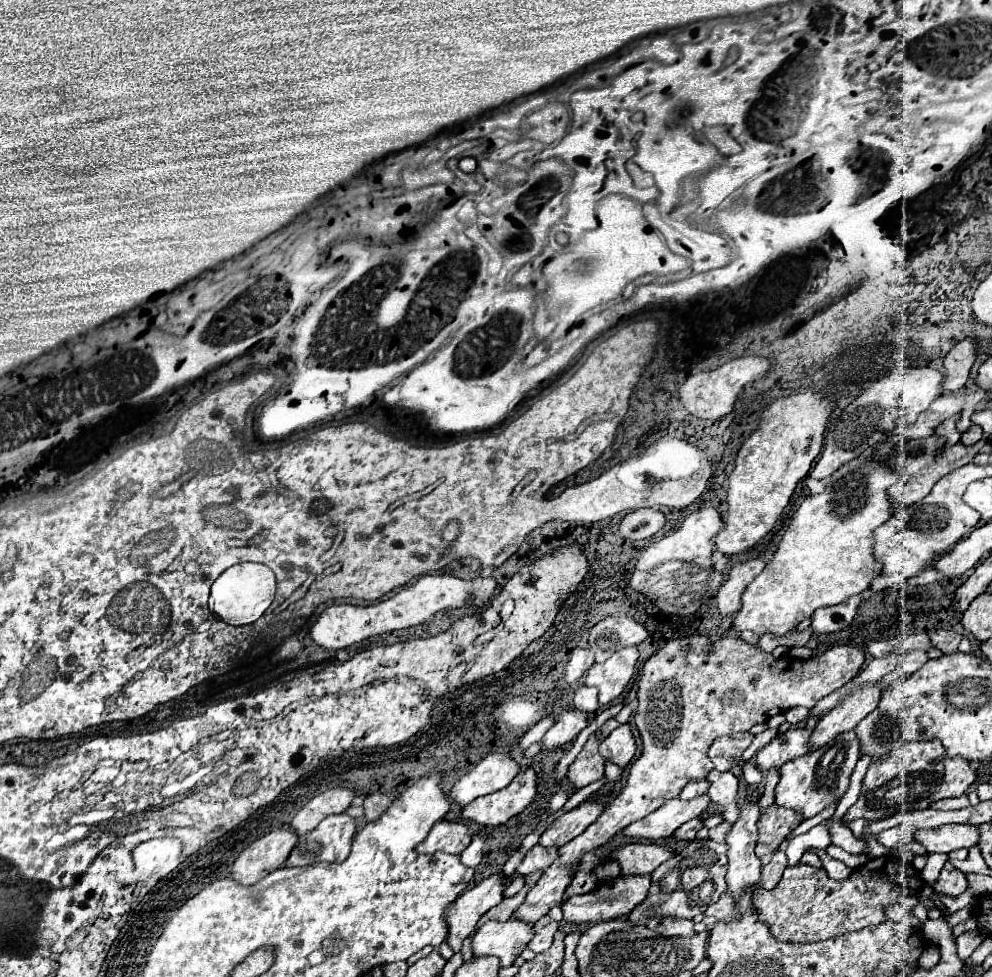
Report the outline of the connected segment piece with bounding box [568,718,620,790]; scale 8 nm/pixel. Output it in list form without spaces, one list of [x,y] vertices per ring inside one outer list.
[[[610,718],[600,730],[596,730],[588,738],[588,742],[582,748],[582,752],[576,756],[574,764],[570,764],[568,782],[570,782],[570,786],[574,790],[580,790],[580,788],[584,788],[584,786],[588,786],[588,784],[592,784],[592,782],[596,782],[596,780],[600,780],[604,776],[604,762],[606,760],[600,756],[598,746],[618,726],[620,724],[614,718]]]

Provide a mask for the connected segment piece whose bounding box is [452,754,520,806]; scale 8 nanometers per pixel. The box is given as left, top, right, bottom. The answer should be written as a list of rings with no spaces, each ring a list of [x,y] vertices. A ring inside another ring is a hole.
[[[488,754],[452,788],[452,798],[466,806],[472,800],[502,790],[518,774],[520,766],[510,754]]]

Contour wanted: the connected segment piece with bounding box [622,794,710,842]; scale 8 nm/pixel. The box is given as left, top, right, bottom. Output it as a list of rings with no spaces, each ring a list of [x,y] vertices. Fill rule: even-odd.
[[[708,794],[688,800],[688,802],[680,798],[672,798],[672,802],[666,802],[666,806],[660,806],[654,814],[648,814],[646,818],[632,822],[628,828],[622,830],[622,834],[626,838],[648,840],[648,842],[668,838],[674,832],[674,828],[700,816],[708,806],[710,806]]]

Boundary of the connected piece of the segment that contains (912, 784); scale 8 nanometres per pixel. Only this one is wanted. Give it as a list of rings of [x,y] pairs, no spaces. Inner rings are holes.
[[[924,740],[924,742],[904,742],[902,748],[890,752],[890,756],[874,760],[868,766],[868,772],[862,780],[862,792],[858,802],[846,812],[842,820],[874,820],[874,818],[886,818],[890,814],[896,814],[898,810],[924,810],[930,808],[934,802],[942,798],[958,798],[966,794],[966,790],[976,782],[976,770],[966,762],[964,758],[942,758],[944,746],[940,740]]]

